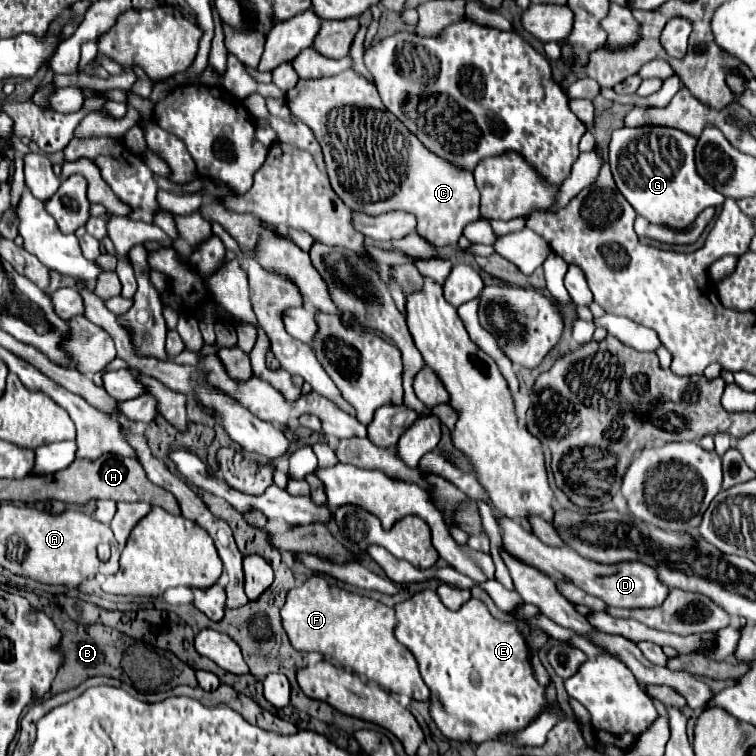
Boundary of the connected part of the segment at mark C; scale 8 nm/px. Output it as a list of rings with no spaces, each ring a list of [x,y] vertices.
[[[346,70],[332,78],[298,80],[298,84],[288,92],[286,102],[292,114],[314,132],[324,152],[326,172],[332,188],[354,212],[364,212],[370,216],[390,210],[412,212],[418,218],[418,234],[440,248],[456,244],[464,226],[480,218],[480,194],[472,172],[462,170],[460,166],[454,166],[452,162],[446,162],[444,158],[438,158],[438,154],[426,150],[426,146],[422,146],[422,142],[418,142],[418,138],[384,108],[376,86],[366,82],[362,74]]]

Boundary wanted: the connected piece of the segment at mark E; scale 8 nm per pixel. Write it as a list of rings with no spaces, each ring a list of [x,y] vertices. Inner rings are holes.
[[[422,590],[412,598],[398,602],[396,612],[396,638],[416,658],[420,674],[432,692],[430,714],[446,738],[460,742],[482,744],[496,740],[502,732],[524,730],[546,704],[544,686],[534,678],[530,664],[530,650],[526,638],[514,622],[502,622],[490,614],[486,604],[470,598],[460,610],[448,610],[434,590]]]

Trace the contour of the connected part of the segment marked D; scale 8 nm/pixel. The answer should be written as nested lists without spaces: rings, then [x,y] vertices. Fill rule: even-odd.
[[[500,516],[500,528],[504,530],[504,534],[502,534],[504,548],[510,550],[510,554],[514,554],[522,562],[528,562],[534,568],[542,570],[552,580],[566,580],[566,582],[576,584],[584,592],[588,592],[596,598],[602,598],[608,606],[616,606],[616,608],[652,608],[652,606],[660,606],[664,602],[664,598],[668,596],[668,588],[664,584],[660,584],[654,568],[650,568],[642,562],[620,562],[620,564],[614,564],[614,566],[606,566],[606,564],[600,564],[600,562],[590,562],[590,560],[574,554],[574,550],[570,550],[570,546],[560,546],[560,548],[546,546],[542,540],[538,540],[530,532],[528,522],[510,520],[506,516]]]

